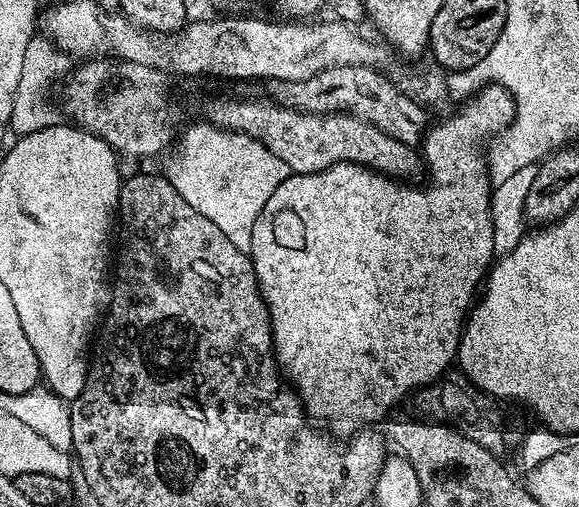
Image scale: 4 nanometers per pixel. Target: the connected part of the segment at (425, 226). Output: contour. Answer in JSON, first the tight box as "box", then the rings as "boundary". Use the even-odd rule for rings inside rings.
{"box":[249,85,515,431],"boundary":[[[486,85],[486,87],[479,90],[474,97],[468,97],[466,101],[462,102],[458,107],[455,107],[455,110],[451,113],[451,117],[445,118],[444,121],[437,122],[436,125],[434,122],[434,124],[428,128],[421,142],[421,157],[422,160],[426,162],[425,169],[431,172],[431,178],[428,179],[427,185],[400,183],[396,178],[388,177],[386,173],[377,173],[365,168],[363,165],[354,165],[348,161],[338,161],[333,167],[329,167],[325,171],[317,171],[316,173],[291,173],[279,184],[277,191],[273,191],[273,195],[269,195],[269,200],[265,203],[265,207],[261,207],[261,215],[257,215],[257,223],[253,223],[253,239],[251,240],[249,256],[255,268],[255,278],[259,284],[259,290],[265,299],[267,310],[271,313],[271,332],[275,339],[275,360],[279,362],[280,370],[289,378],[290,384],[297,390],[299,400],[302,401],[303,408],[306,409],[308,418],[314,419],[316,422],[332,421],[333,424],[340,425],[343,429],[351,429],[347,431],[358,431],[364,427],[370,426],[372,423],[379,423],[375,421],[381,420],[380,422],[382,422],[384,418],[388,416],[386,413],[389,412],[410,389],[412,389],[412,391],[418,391],[426,386],[433,385],[452,368],[453,362],[456,360],[459,352],[459,339],[463,335],[465,318],[468,316],[469,310],[473,305],[473,298],[476,296],[481,282],[486,278],[493,264],[493,258],[496,256],[495,244],[493,243],[493,231],[495,228],[493,227],[493,219],[491,218],[491,190],[493,186],[491,177],[487,173],[487,158],[485,156],[484,146],[496,135],[502,133],[514,118],[515,101],[511,98],[511,92],[500,85]]]}

